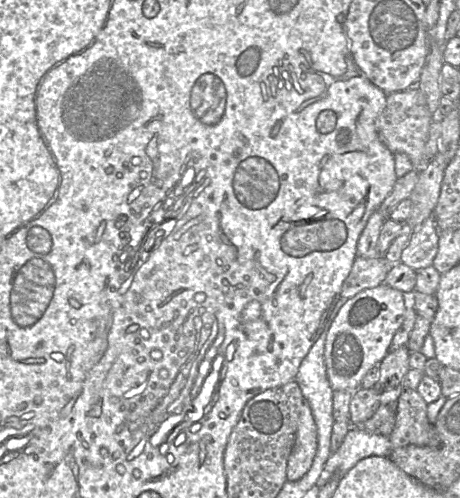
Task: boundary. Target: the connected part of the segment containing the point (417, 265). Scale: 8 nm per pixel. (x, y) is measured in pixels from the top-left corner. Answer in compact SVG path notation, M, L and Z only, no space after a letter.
M428 218L412 230L410 240L402 251L401 263L415 271L433 265L438 251L438 228L434 218Z

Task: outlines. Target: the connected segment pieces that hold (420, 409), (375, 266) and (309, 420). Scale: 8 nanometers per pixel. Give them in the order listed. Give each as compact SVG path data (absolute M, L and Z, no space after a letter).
M403 390L396 401L395 426L388 437L392 450L410 444L433 448L441 445L435 425L427 418L427 405L417 390Z
M384 255L376 258L356 257L350 273L344 280L341 297L349 299L364 289L380 285L391 266Z
M304 399L295 442L288 458L287 481L302 478L311 468L318 446L317 427L311 408Z

